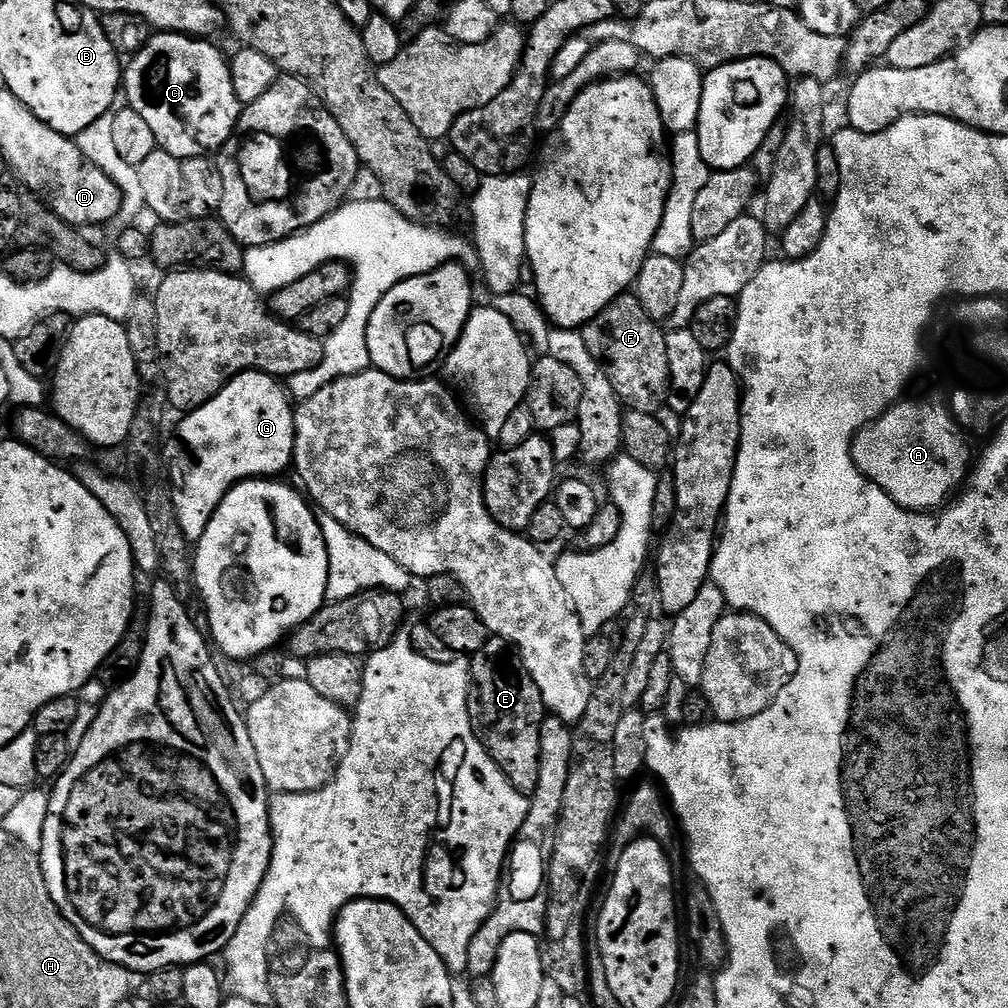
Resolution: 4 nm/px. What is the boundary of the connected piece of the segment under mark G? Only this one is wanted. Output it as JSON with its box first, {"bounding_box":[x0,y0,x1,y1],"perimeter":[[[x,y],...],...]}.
{"bounding_box":[166,372,296,542],"perimeter":[[[241,372],[231,380],[220,393],[217,394],[210,402],[206,402],[200,408],[195,408],[193,412],[187,413],[183,417],[184,421],[180,424],[180,437],[172,440],[166,446],[166,476],[170,481],[170,489],[174,510],[177,512],[178,524],[182,528],[182,534],[189,542],[198,542],[202,538],[202,534],[206,530],[206,526],[210,522],[210,518],[214,514],[214,510],[218,510],[218,506],[222,502],[222,498],[226,498],[226,494],[236,484],[241,484],[244,480],[259,480],[261,478],[280,478],[283,472],[293,467],[294,457],[296,454],[296,413],[294,411],[293,401],[288,401],[286,393],[280,389],[281,381],[275,376],[267,376],[265,372]]]}

